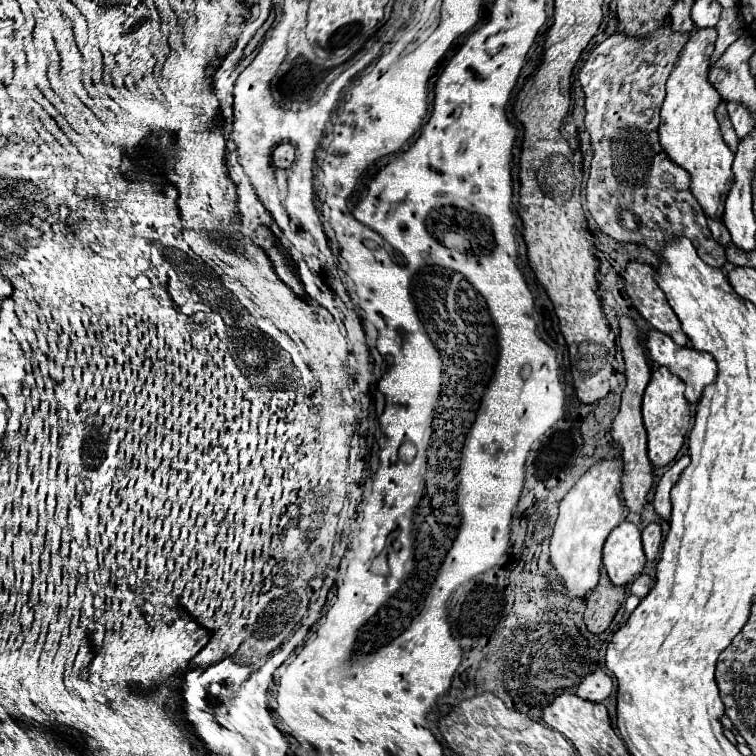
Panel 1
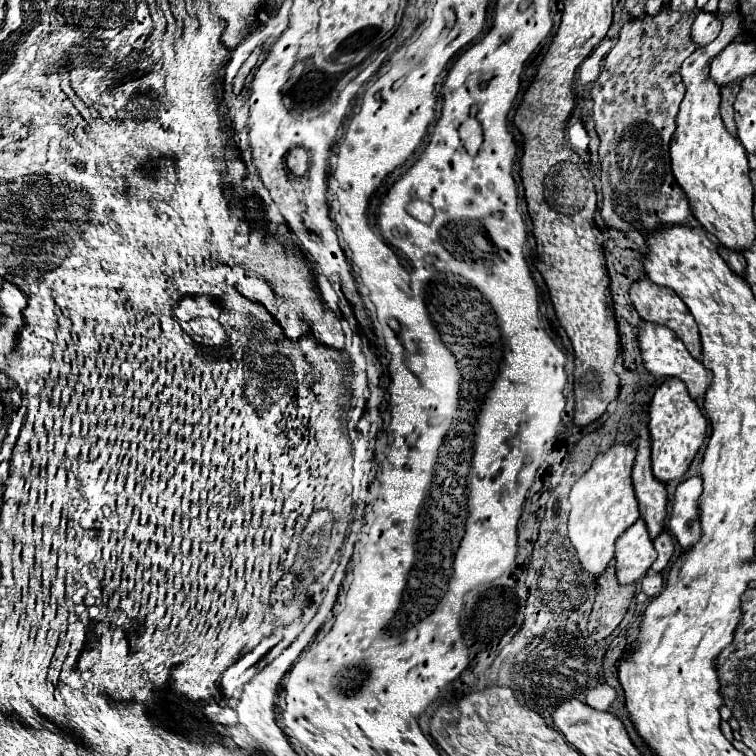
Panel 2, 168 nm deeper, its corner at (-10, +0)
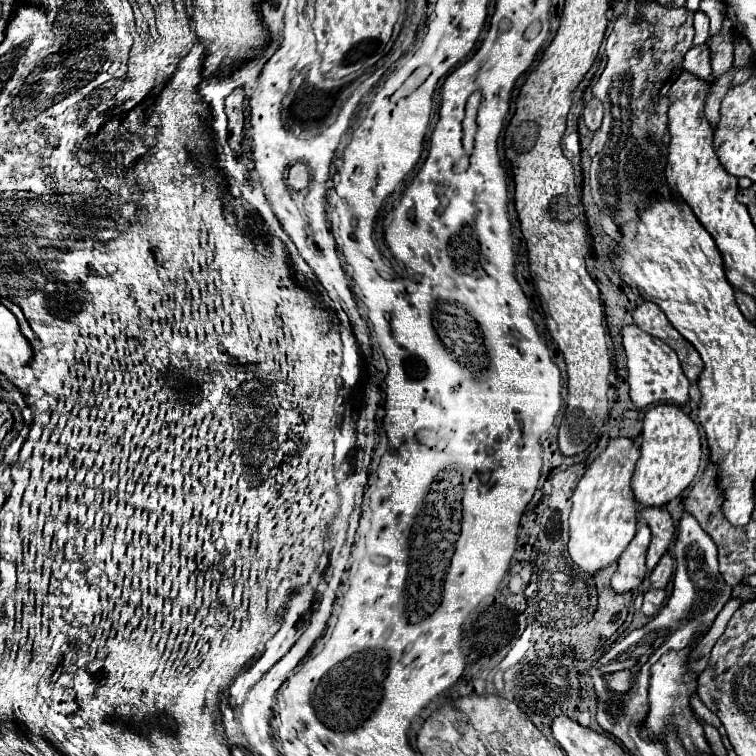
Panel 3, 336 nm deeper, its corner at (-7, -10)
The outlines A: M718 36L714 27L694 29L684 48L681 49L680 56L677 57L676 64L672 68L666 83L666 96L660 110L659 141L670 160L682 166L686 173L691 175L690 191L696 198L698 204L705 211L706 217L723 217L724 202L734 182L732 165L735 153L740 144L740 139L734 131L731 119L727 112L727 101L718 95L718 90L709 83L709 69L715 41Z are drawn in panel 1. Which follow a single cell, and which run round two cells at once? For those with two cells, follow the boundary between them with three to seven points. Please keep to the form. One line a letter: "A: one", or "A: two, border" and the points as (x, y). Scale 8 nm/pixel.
A: two, border (722, 99), (715, 109), (717, 126), (723, 141), (734, 153)

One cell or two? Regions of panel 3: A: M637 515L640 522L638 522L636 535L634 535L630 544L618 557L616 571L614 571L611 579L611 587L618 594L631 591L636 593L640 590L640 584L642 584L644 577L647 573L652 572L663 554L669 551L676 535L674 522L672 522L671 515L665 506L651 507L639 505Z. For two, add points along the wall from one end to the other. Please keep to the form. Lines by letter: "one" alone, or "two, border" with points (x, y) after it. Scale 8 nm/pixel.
A: two, border (640, 522), (644, 522), (650, 530), (650, 539), (645, 555), (645, 566), (648, 572)

